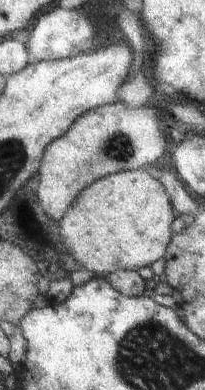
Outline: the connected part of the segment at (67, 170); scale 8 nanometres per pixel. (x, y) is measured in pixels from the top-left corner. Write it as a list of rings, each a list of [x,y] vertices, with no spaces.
[[[117,102],[83,114],[75,125],[65,132],[65,135],[54,141],[47,150],[37,190],[45,211],[53,219],[65,219],[71,207],[75,205],[75,201],[79,199],[79,195],[96,181],[125,170],[143,169],[146,165],[157,163],[159,157],[163,157],[159,153],[165,153],[165,147],[170,146],[165,135],[167,133],[165,133],[163,113],[159,107],[131,107],[127,103]]]

